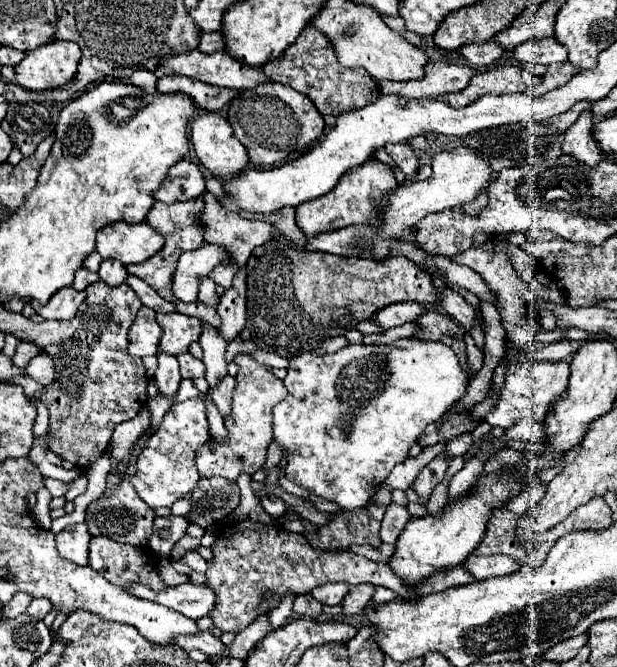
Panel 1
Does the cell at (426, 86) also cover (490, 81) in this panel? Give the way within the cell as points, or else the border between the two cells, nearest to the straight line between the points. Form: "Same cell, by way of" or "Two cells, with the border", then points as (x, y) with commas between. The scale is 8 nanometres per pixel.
Two cells, with the border (448, 95), (454, 92), (462, 91), (464, 88), (466, 88), (468, 82), (472, 79), (472, 76), (474, 76), (476, 72)

